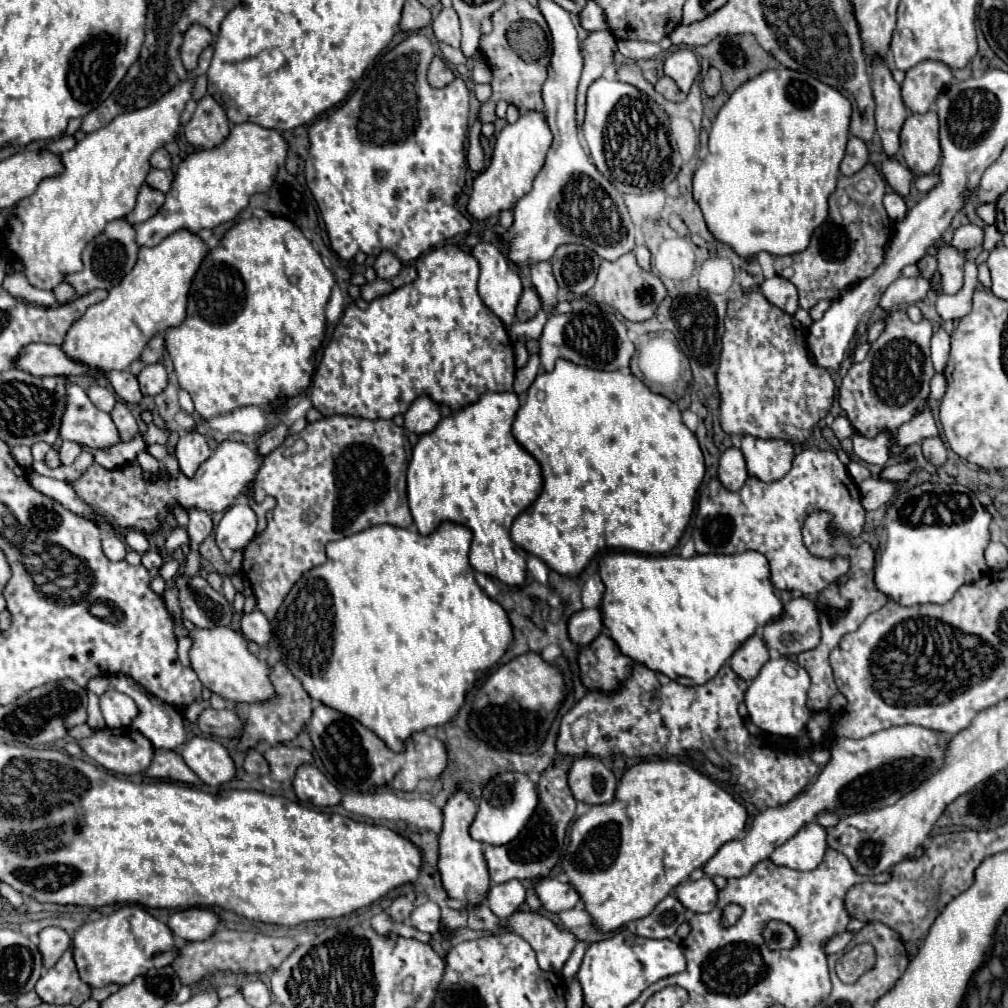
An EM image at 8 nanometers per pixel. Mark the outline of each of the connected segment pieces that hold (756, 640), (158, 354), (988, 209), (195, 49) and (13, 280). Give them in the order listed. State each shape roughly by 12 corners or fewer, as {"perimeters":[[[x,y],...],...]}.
{"perimeters":[[[750,637],[730,659],[734,673],[752,681],[768,661],[760,637]],[[156,335],[142,351],[144,363],[158,363],[164,351],[164,337]],[[990,203],[978,205],[976,213],[986,225],[994,225],[996,209]],[[202,25],[188,27],[180,49],[184,67],[196,67],[214,35]],[[6,275],[2,287],[16,299],[54,307],[52,291],[32,287],[24,275]]]}

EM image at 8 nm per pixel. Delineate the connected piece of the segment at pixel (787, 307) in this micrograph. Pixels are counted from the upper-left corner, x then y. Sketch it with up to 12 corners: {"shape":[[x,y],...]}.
{"shape":[[776,275],[760,289],[772,305],[790,315],[798,311],[798,291]]}

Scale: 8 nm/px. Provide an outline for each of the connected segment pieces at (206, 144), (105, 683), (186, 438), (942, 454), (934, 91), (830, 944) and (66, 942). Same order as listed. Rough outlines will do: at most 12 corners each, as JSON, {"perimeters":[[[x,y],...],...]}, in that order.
{"perimeters":[[[212,95],[198,101],[186,141],[218,147],[230,123]],[[106,675],[92,677],[86,685],[88,691],[102,695],[110,681]],[[186,433],[176,443],[176,459],[186,477],[210,457],[206,439]],[[940,437],[924,439],[922,452],[934,467],[946,463]],[[920,61],[906,71],[902,99],[926,113],[954,79],[940,61]],[[848,931],[826,941],[826,953],[840,953],[854,935]],[[60,927],[40,933],[44,967],[52,967],[70,947],[72,935]]]}

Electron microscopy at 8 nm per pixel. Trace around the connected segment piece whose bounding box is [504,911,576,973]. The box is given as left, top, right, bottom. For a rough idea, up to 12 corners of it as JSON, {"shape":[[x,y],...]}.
{"shape":[[516,911],[504,929],[532,945],[538,965],[558,973],[576,945],[548,917]]}

